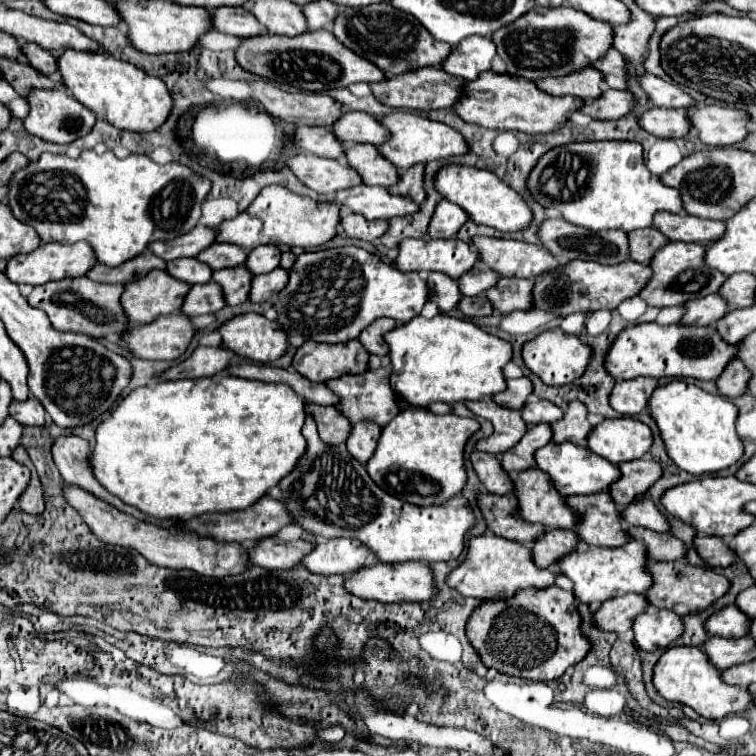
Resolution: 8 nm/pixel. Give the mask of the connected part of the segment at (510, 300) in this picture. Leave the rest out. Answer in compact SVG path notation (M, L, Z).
M500 277L500 281L486 291L488 301L500 313L512 313L516 309L532 307L532 279Z

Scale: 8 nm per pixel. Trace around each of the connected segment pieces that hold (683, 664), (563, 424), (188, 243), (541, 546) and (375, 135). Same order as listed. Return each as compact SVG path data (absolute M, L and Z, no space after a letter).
M670 647L662 653L658 663L654 665L652 683L656 691L670 703L682 703L692 707L706 719L722 719L726 715L734 715L752 705L752 697L746 689L728 685L720 679L720 671L706 659L700 647Z
M570 401L566 405L564 417L552 423L552 441L554 443L570 441L574 445L584 445L584 439L592 429L592 425L586 421L586 413L588 411L580 401Z
M196 225L196 229L192 229L190 233L184 233L172 241L152 241L152 245L148 245L148 251L152 251L156 257L162 257L164 261L196 257L202 249L214 243L214 235L214 229Z
M548 529L532 543L532 559L538 567L550 567L562 555L578 547L578 537L572 529Z
M358 111L342 113L342 117L336 119L336 125L332 125L332 133L336 133L336 139L344 147L358 143L382 145L384 141L388 141L388 131L372 115Z

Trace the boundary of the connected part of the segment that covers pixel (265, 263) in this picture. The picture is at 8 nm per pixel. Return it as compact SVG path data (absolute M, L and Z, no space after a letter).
M262 245L256 247L252 251L248 251L248 257L244 261L244 267L252 273L270 273L272 269L276 269L280 263L280 251L276 245Z

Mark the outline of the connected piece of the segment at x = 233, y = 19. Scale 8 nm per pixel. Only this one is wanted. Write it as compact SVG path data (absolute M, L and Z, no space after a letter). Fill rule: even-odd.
M242 7L212 9L212 27L212 31L206 35L214 35L214 31L222 31L224 35L236 37L238 39L236 43L240 43L240 39L266 33L266 29L252 17L252 13L248 13Z

